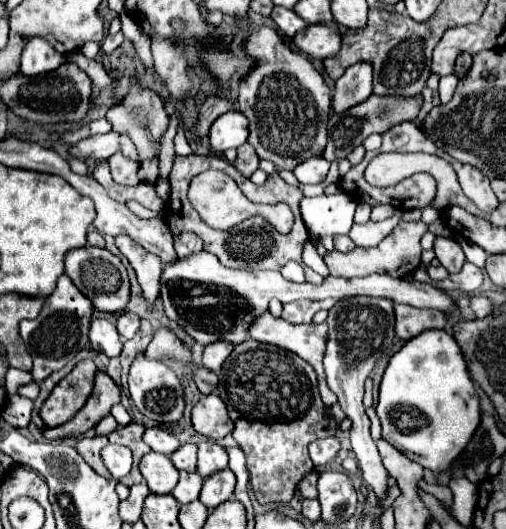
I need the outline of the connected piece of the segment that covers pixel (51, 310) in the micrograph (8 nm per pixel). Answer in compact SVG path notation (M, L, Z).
M61 276L57 280L57 288L45 298L43 310L35 320L23 320L21 322L21 338L33 356L33 380L43 382L47 376L53 372L61 370L71 358L77 356L79 350L83 350L89 344L87 330L89 330L89 320L91 320L93 304L91 300L73 286L69 276Z

